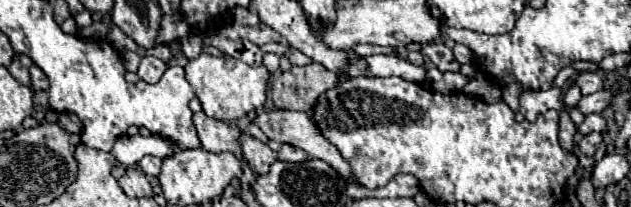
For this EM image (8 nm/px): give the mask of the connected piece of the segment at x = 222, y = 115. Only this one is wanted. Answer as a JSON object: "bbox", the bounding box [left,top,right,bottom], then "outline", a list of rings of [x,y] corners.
{"bbox":[185,54,269,122],"outline":[[[201,54],[199,58],[189,60],[189,64],[185,66],[185,76],[187,82],[193,86],[193,92],[199,98],[203,112],[215,120],[233,122],[247,116],[251,110],[259,110],[265,104],[269,72],[263,64],[251,68],[249,64],[235,58],[217,58],[211,54]]]}

